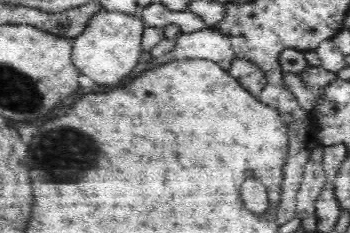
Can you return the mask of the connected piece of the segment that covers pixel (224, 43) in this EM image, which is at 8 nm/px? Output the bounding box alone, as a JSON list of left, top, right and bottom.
[150,27,235,72]

